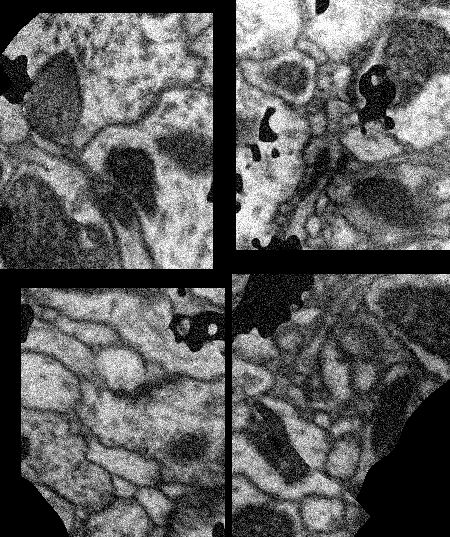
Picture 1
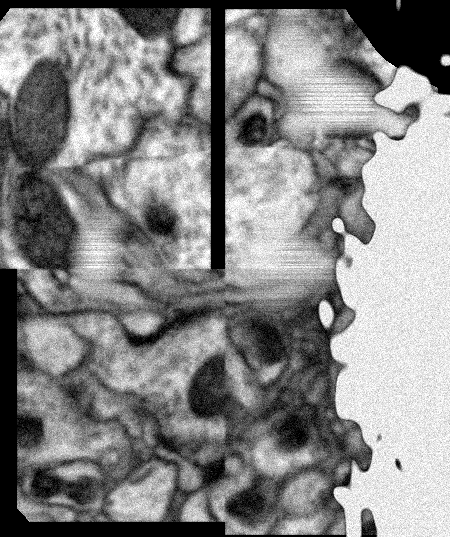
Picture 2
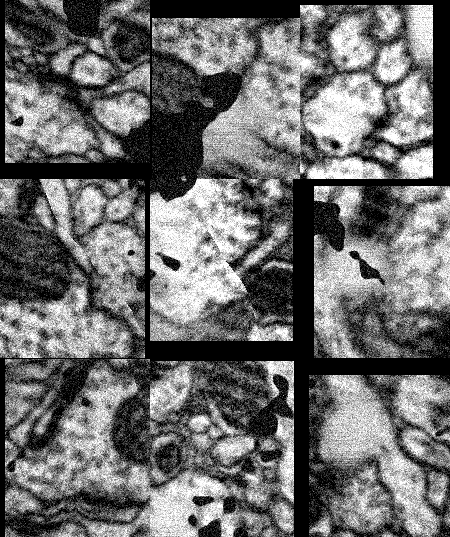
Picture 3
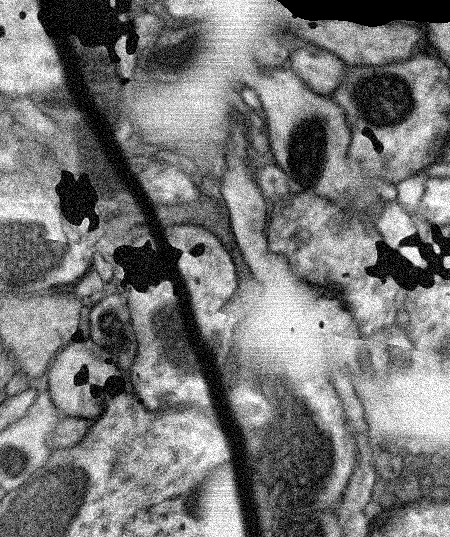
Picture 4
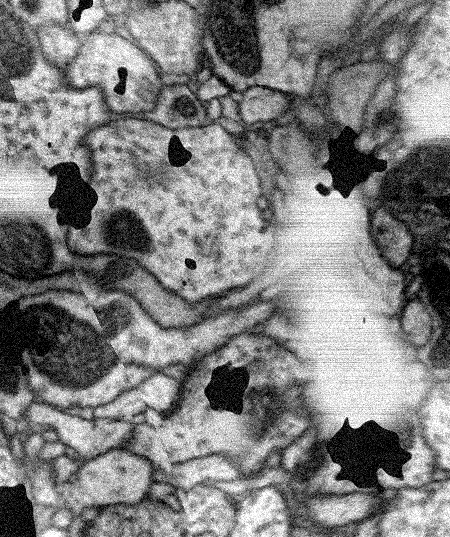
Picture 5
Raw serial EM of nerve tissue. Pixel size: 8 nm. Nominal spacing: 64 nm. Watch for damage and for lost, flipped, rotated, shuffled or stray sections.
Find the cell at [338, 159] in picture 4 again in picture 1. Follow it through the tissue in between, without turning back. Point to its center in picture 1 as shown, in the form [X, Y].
[285, 460]

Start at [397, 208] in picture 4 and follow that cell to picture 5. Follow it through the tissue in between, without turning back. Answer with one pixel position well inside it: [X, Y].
[213, 468]

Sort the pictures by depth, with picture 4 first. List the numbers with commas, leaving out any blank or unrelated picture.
4, 1, 5, 2, 3

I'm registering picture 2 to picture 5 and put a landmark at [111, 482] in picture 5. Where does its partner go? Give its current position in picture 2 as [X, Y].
[46, 341]

